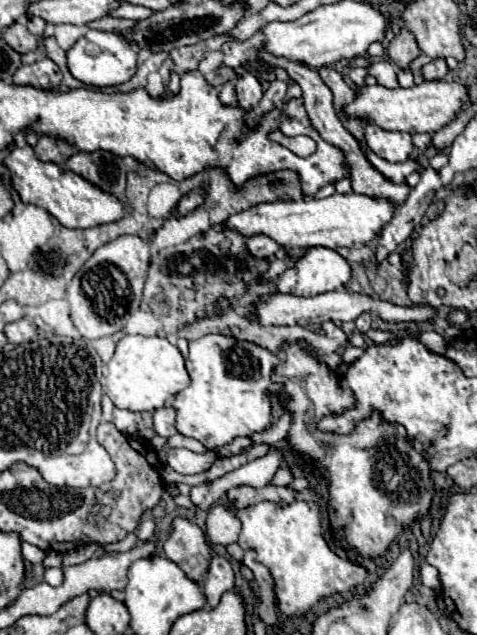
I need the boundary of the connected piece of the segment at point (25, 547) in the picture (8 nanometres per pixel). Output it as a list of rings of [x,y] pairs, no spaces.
[[[22,543],[22,555],[24,555],[24,559],[26,561],[30,561],[30,563],[42,563],[42,559],[44,559],[44,551],[42,549],[38,549],[38,547],[34,547],[34,545],[30,545],[30,543]]]

